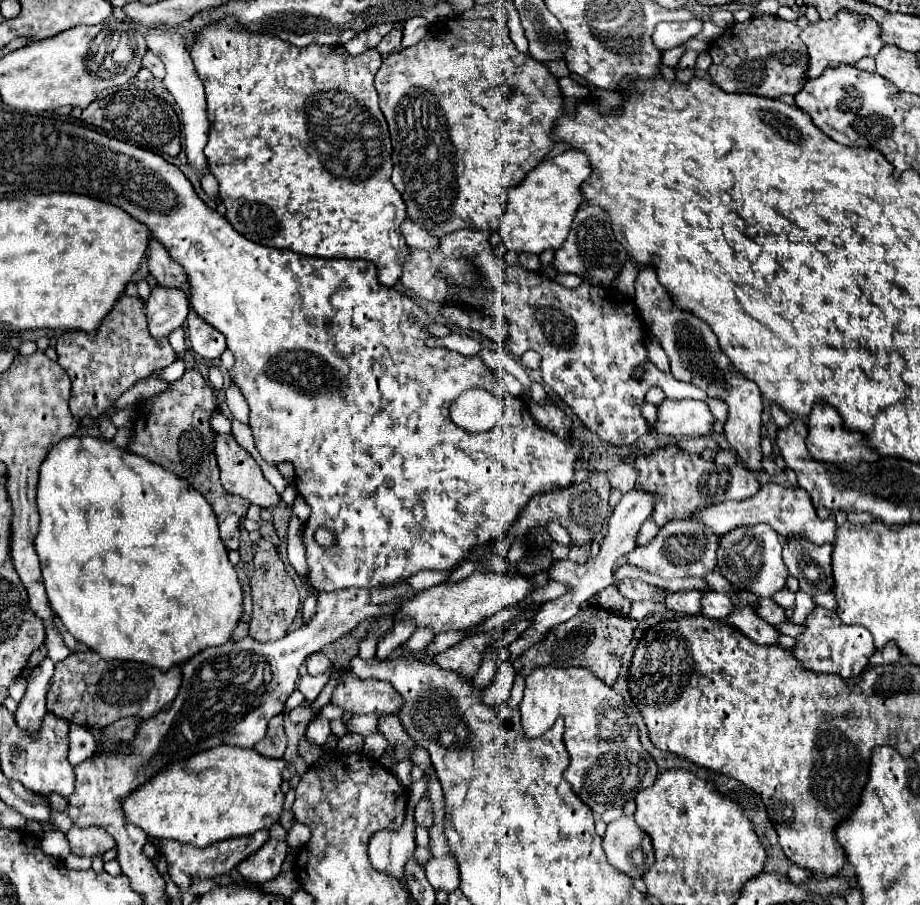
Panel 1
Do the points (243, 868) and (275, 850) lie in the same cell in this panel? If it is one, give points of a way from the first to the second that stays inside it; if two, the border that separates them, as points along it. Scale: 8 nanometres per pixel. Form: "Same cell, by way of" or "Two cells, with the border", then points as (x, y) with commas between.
Same cell, by way of (257, 862)

